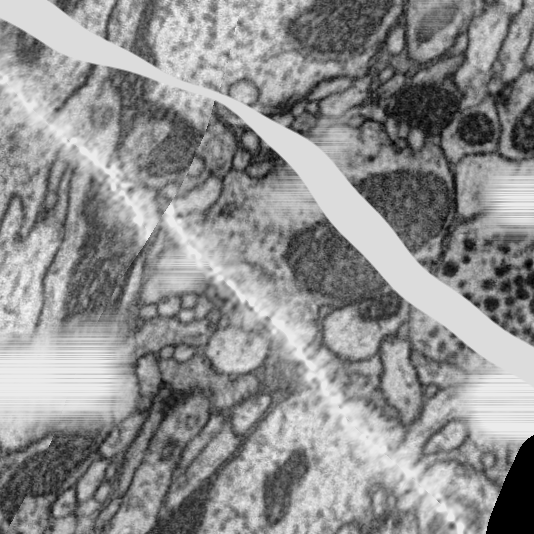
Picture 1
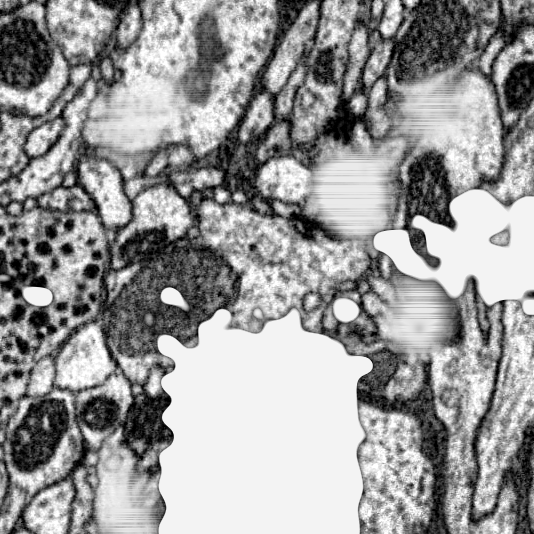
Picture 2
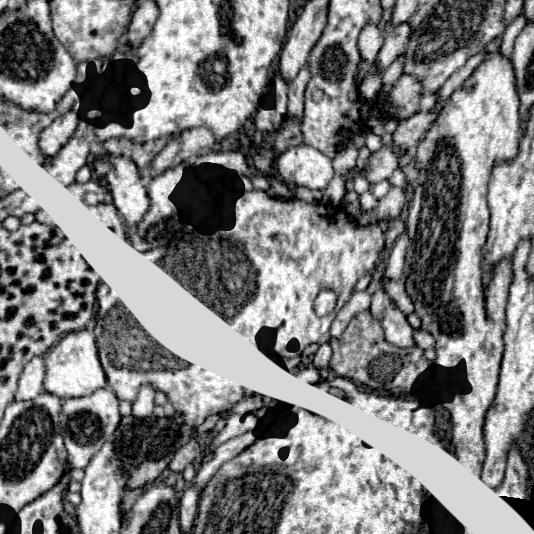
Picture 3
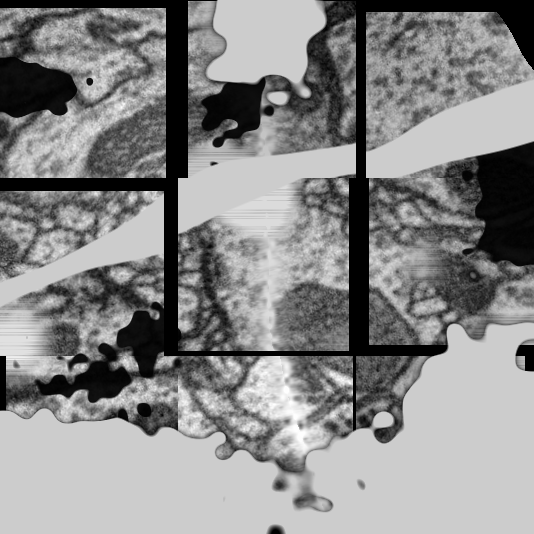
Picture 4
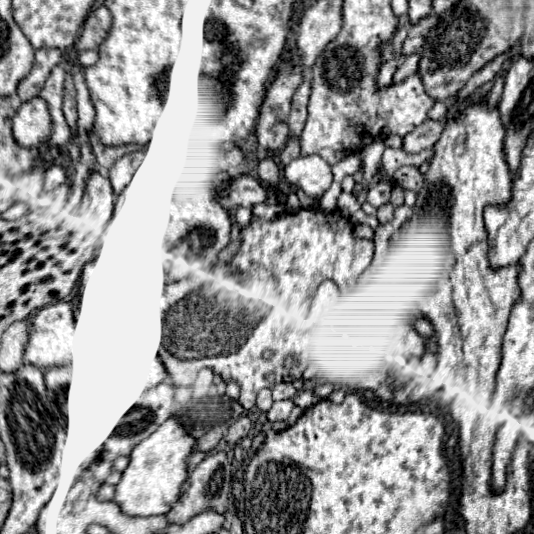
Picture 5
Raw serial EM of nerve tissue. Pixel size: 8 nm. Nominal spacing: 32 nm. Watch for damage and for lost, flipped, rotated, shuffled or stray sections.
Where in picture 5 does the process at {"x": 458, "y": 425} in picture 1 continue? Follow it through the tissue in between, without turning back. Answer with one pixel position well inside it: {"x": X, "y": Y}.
{"x": 34, "y": 123}

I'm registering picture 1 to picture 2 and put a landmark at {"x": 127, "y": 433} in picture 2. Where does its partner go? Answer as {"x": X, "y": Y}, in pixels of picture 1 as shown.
{"x": 454, "y": 103}

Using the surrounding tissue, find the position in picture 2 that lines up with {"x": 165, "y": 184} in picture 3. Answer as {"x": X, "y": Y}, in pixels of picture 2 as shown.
{"x": 150, "y": 196}

